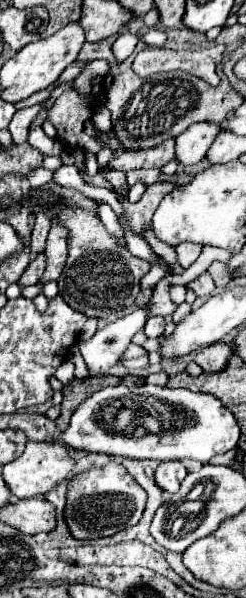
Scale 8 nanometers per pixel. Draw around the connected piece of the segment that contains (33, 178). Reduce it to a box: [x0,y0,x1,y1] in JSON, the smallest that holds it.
[23,167,53,187]

